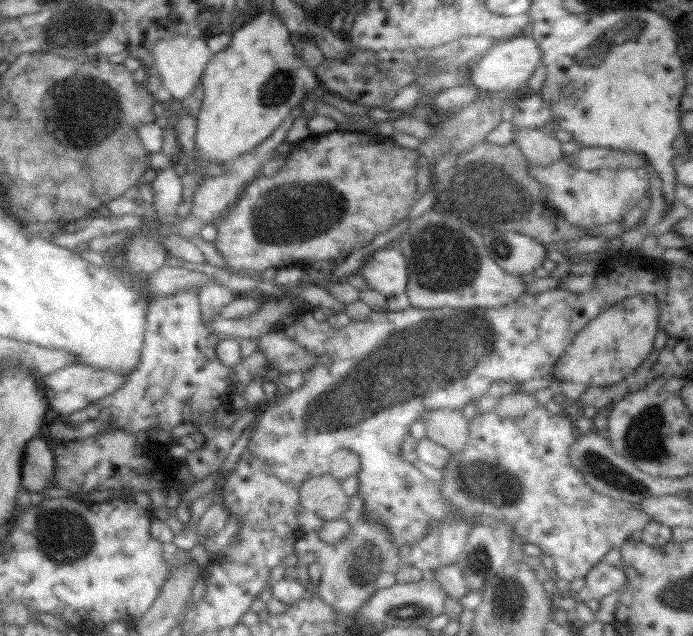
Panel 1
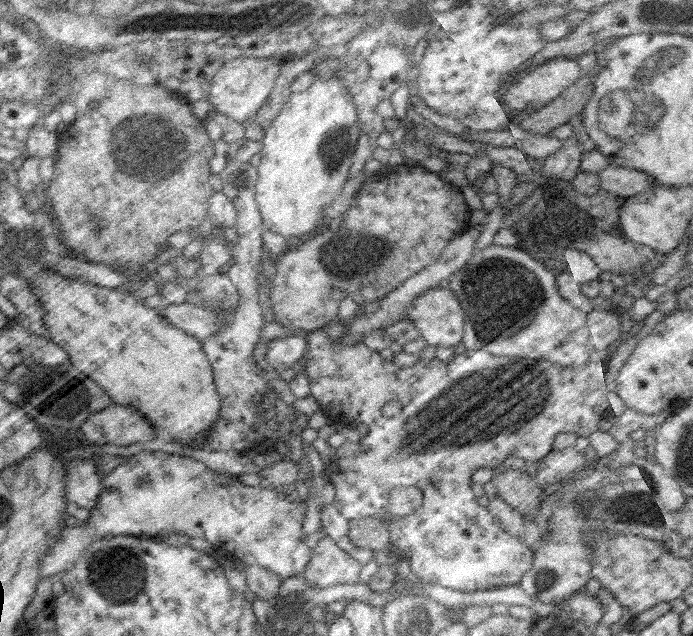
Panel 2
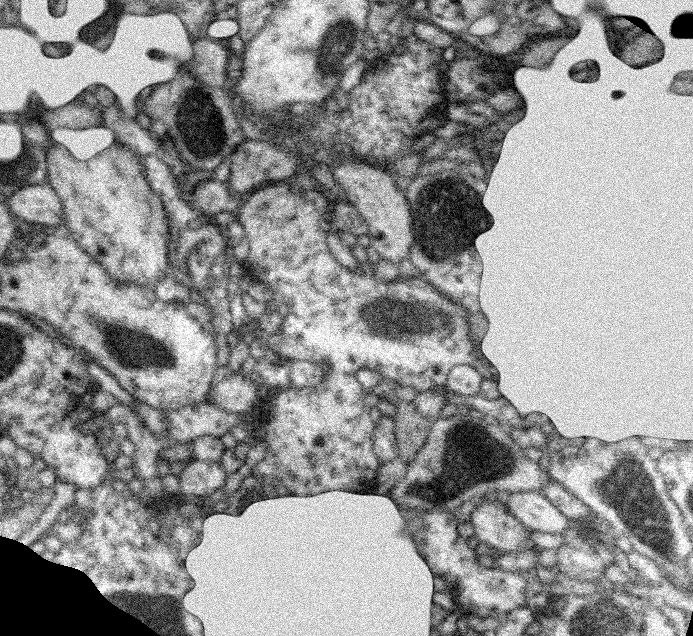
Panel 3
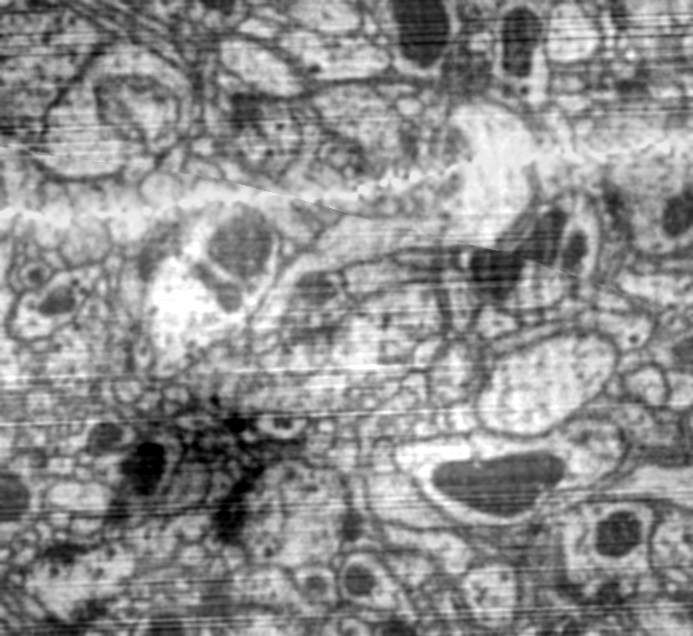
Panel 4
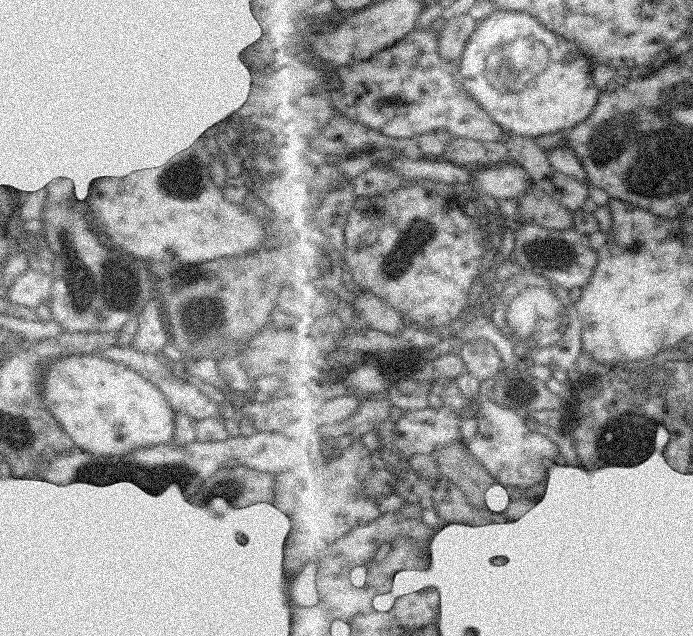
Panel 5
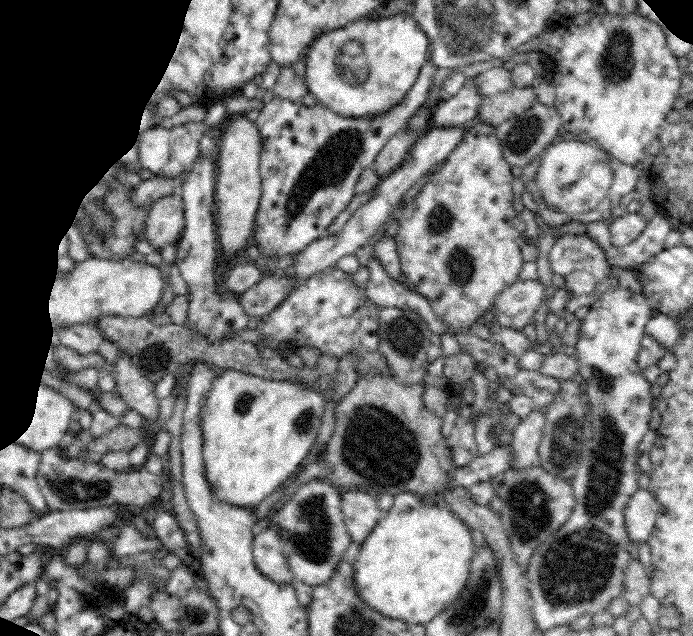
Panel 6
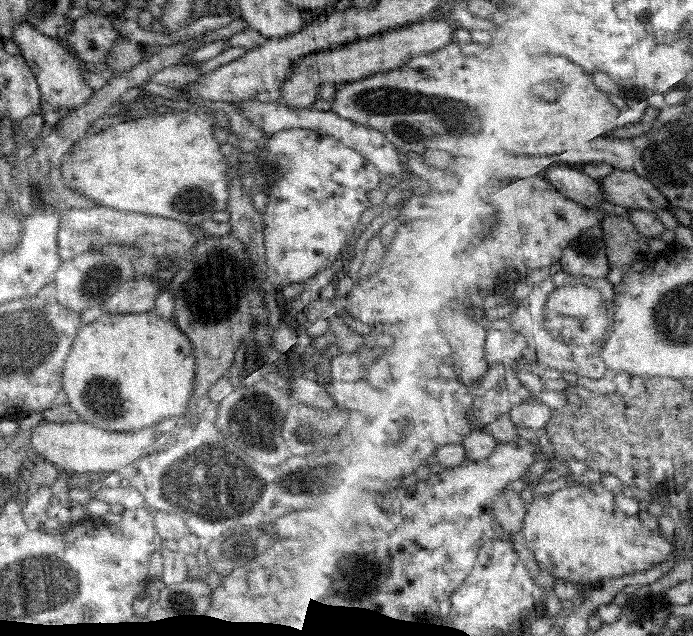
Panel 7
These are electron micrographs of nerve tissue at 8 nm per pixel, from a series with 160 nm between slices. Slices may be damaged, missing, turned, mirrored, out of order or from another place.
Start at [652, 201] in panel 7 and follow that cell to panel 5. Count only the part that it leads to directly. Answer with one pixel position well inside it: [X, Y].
[505, 181]

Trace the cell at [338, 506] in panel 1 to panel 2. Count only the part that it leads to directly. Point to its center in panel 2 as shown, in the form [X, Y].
[368, 533]

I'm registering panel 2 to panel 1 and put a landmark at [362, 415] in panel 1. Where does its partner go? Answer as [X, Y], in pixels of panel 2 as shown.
[424, 457]

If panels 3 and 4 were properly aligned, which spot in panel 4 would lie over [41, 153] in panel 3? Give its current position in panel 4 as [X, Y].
[645, 337]

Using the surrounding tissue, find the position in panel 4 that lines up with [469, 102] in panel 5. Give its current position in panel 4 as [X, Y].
[185, 146]

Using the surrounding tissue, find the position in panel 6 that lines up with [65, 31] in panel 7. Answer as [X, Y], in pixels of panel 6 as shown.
[90, 484]

